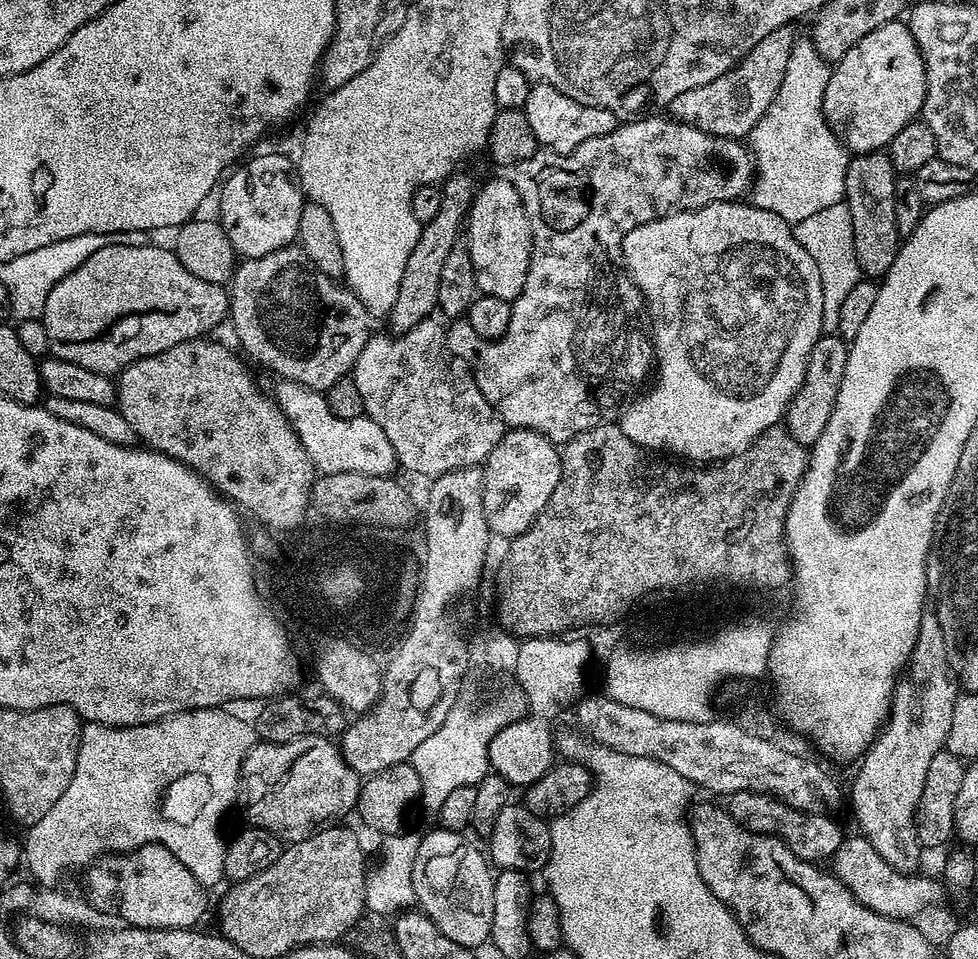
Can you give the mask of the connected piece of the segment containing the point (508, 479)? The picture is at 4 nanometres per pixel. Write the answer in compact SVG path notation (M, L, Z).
M512 428L505 431L498 446L494 446L494 450L482 465L482 502L485 520L492 534L505 538L521 536L536 521L537 514L548 505L548 499L554 494L560 481L560 454L561 449L540 432L533 432L530 428Z

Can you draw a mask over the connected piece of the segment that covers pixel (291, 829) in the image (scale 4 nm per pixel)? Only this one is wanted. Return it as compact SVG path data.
M327 735L305 736L299 743L278 744L267 749L268 757L260 769L247 769L242 780L242 800L248 803L248 816L253 825L279 836L281 841L304 840L317 826L327 825L335 816L344 816L360 802L362 776L344 760L341 749Z

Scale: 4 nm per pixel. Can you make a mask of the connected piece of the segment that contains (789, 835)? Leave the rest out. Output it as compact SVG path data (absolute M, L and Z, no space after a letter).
M733 792L727 797L726 810L732 815L734 822L738 822L743 828L749 828L752 832L762 832L765 836L777 836L800 860L822 862L820 860L834 856L846 838L846 832L831 820L831 815L818 814L818 828L816 828L806 818L792 814L792 808L784 810L784 805L776 806L776 801L770 802L770 796L752 800L752 792Z

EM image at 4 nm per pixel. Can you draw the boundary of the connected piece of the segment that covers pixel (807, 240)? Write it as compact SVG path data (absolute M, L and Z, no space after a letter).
M841 202L827 206L818 214L795 225L796 241L810 254L812 262L818 266L818 274L822 278L822 306L824 307L824 332L832 334L838 326L838 310L842 310L842 302L846 302L846 294L855 284L860 283L862 273L860 263L856 260L854 246L854 226L850 218L847 203Z

